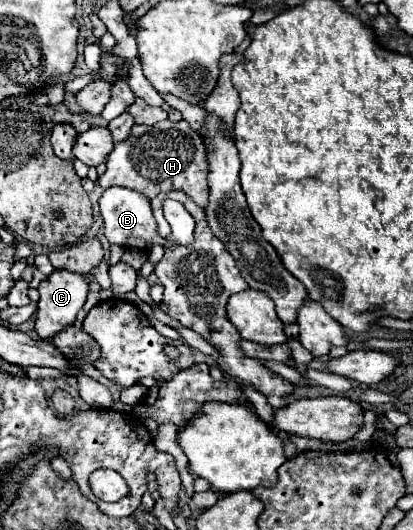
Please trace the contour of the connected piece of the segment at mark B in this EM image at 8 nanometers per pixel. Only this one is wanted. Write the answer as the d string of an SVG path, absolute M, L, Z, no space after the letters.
M110 187L100 197L100 213L104 219L104 235L110 243L118 243L122 247L132 247L140 251L148 251L152 243L160 241L160 245L166 243L164 237L160 237L156 219L150 209L150 199L138 191L130 191L124 187Z

